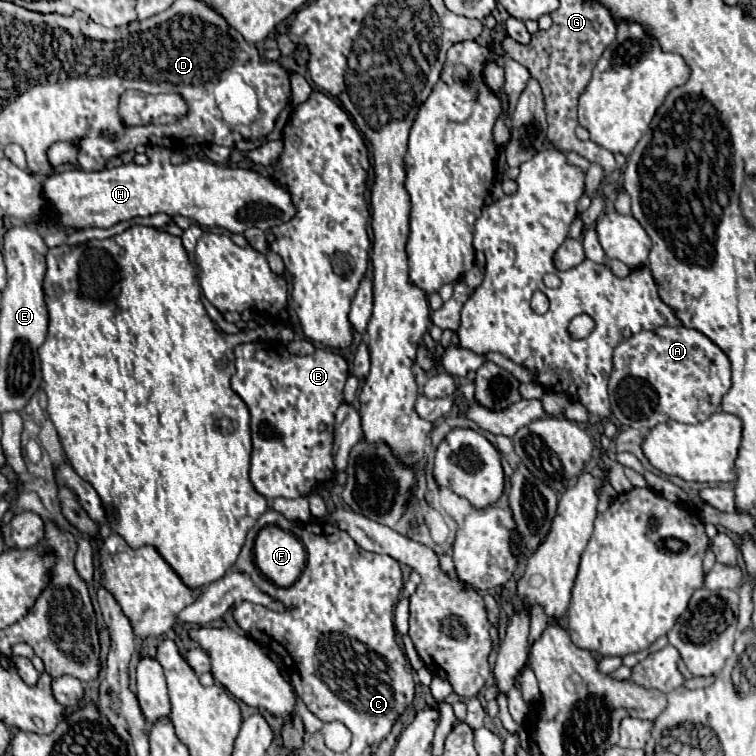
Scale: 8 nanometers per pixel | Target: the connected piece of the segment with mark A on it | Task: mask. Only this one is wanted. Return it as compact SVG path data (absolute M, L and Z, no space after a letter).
M662 326L656 330L640 332L614 350L614 370L610 374L610 404L612 416L622 426L652 428L666 420L676 420L682 424L704 422L710 414L720 410L722 396L730 390L730 360L728 356L702 332L692 328L670 328Z

